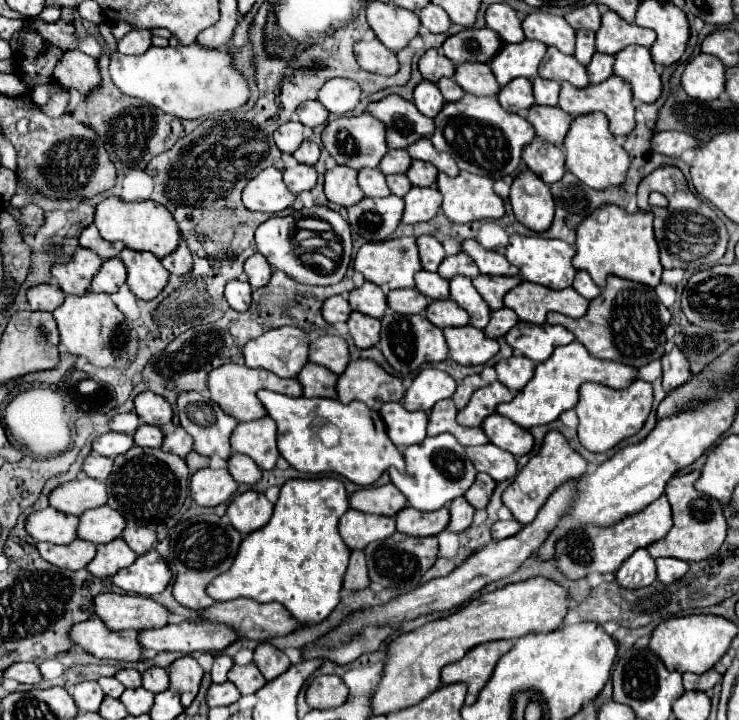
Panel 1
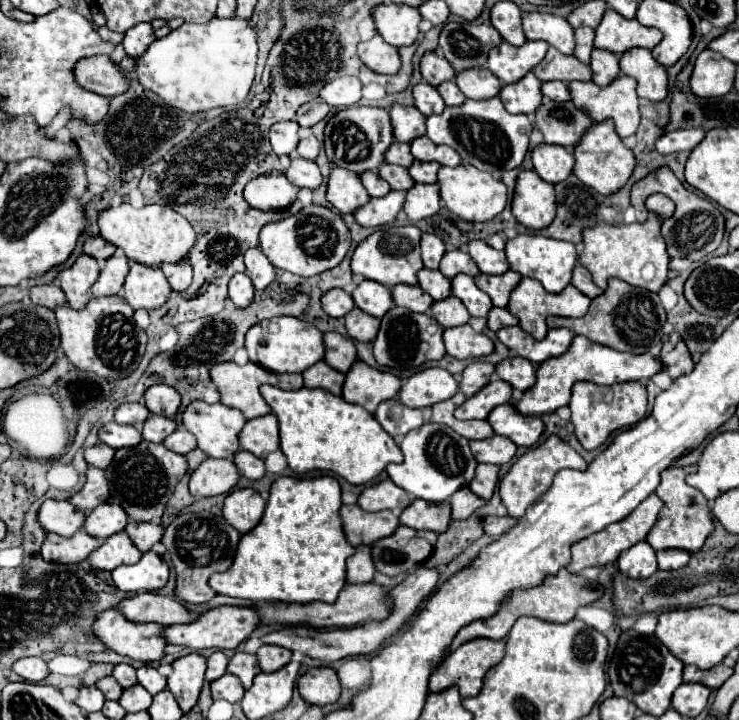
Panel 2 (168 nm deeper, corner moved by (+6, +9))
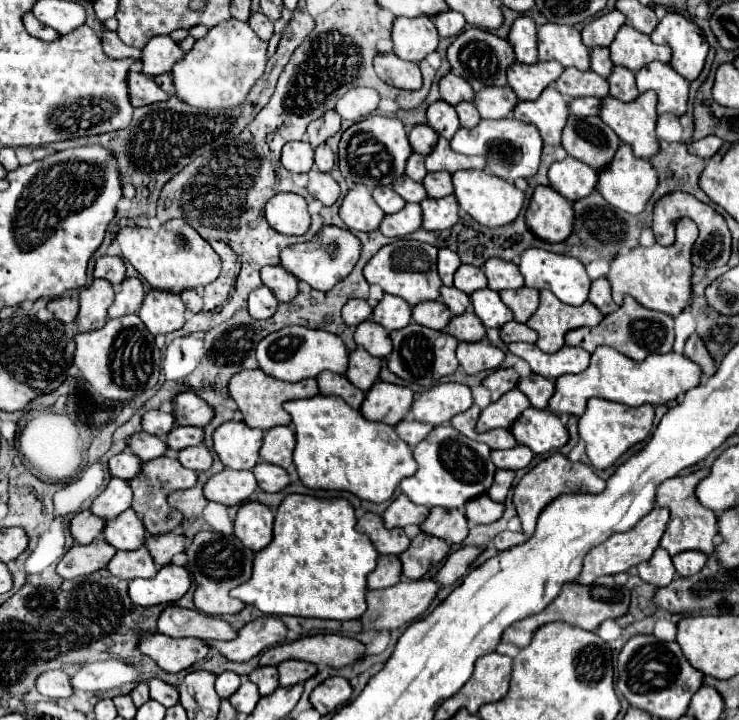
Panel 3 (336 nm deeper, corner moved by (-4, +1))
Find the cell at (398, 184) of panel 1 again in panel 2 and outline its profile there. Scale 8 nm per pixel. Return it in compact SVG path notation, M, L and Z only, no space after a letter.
M385 163L379 169L379 175L391 185L391 189L395 191L409 191L409 187L415 185L415 181L411 179L411 175L407 173L405 167L397 167L397 165L389 165Z

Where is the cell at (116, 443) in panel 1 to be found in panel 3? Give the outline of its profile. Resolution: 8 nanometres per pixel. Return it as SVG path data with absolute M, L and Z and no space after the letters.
M139 431L139 433L133 433L129 435L127 439L127 447L141 459L141 461L149 461L149 459L155 459L155 457L161 457L167 447L165 447L165 441L155 437L155 435L147 435L145 431Z

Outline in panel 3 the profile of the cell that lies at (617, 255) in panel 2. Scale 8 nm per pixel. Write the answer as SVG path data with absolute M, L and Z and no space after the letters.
M679 219L675 223L675 243L663 247L659 243L651 247L635 247L625 255L615 255L607 279L613 289L613 301L623 303L623 295L635 297L643 307L677 315L687 307L691 289L691 245L697 239L697 227L691 219Z

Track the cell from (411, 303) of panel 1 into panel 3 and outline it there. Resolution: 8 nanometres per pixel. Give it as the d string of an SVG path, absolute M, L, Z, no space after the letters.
M423 301L413 307L413 321L425 325L429 329L445 329L451 319L451 311L445 307L443 301Z

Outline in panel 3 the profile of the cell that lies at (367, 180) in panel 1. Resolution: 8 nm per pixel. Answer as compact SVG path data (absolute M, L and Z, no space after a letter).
M379 185L373 189L373 197L377 201L377 205L385 211L385 213L397 213L405 207L405 201L391 189L385 185Z

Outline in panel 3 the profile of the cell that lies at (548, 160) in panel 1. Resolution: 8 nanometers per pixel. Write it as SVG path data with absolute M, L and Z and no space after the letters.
M565 157L549 167L549 183L557 189L565 199L581 199L587 197L597 183L599 173L589 165L577 161L575 157Z

